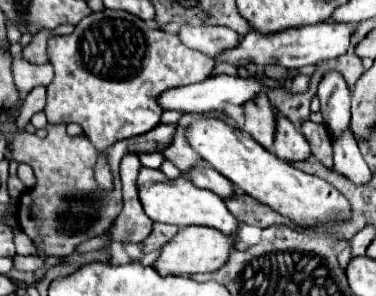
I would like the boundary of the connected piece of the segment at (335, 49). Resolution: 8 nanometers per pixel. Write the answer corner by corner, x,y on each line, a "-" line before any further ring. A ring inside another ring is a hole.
317,23
311,27
297,27
297,29
287,29
287,31
277,31
275,35
259,35
259,31
249,31
239,39
239,43
227,51
221,51
215,55
215,65
219,63
229,63
235,67
245,67
247,63
257,63
257,65
281,65
289,69
299,69
305,65
315,65
325,59
333,59
343,55
349,49
349,37
353,33
355,25
347,23

